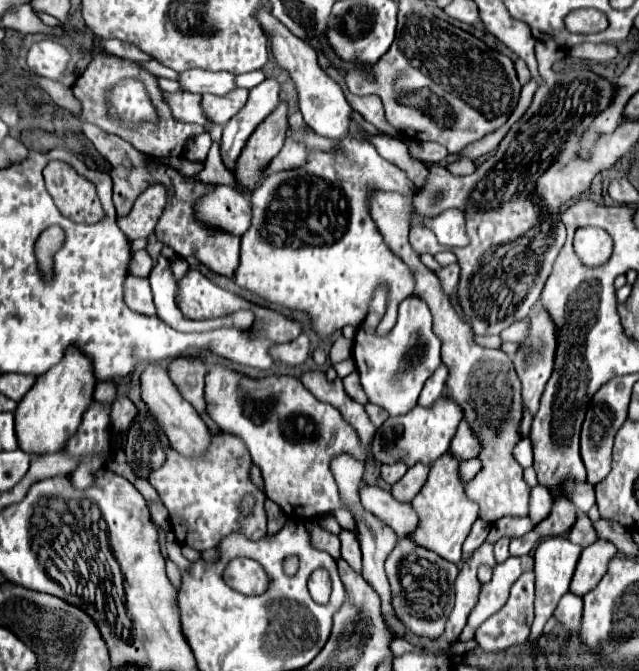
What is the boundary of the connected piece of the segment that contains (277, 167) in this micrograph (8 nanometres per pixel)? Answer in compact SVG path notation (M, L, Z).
M286 141L284 147L280 149L280 153L272 159L272 165L268 167L268 171L284 171L284 169L294 169L298 165L304 163L306 155L310 151L306 147L302 147L302 143L294 143L294 141Z

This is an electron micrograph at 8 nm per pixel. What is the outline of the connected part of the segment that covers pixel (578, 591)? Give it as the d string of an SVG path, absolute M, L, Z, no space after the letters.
M600 539L594 545L586 547L576 565L576 573L572 577L570 591L578 597L584 597L588 591L592 591L596 587L596 583L604 577L608 561L616 553L618 553L616 547L606 539Z

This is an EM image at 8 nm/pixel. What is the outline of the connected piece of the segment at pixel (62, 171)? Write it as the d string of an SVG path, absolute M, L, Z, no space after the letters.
M50 161L44 169L46 189L54 199L60 213L76 223L98 223L104 211L98 203L94 185L82 179L70 165L62 161Z

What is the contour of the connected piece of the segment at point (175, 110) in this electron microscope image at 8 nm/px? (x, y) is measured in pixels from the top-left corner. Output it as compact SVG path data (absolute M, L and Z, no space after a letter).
M164 91L164 101L170 105L170 111L174 115L174 119L178 121L188 121L188 123L202 123L208 131L208 119L206 115L202 115L202 107L200 107L200 97L194 93L186 93L186 91L176 91L176 93L168 93Z

